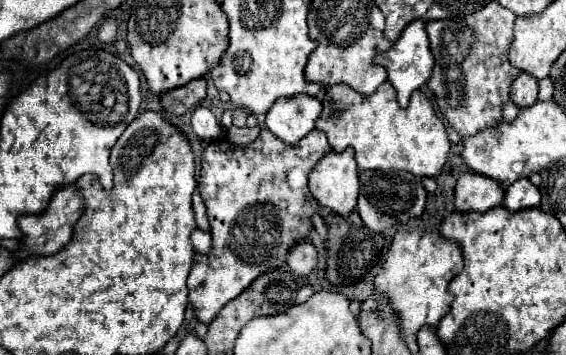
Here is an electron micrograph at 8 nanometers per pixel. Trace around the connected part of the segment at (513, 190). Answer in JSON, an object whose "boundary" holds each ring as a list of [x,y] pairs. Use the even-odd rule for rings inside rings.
{"boundary":[[[517,179],[505,189],[503,207],[509,207],[509,211],[519,211],[529,207],[539,207],[539,201],[541,201],[539,189],[529,179]]]}

